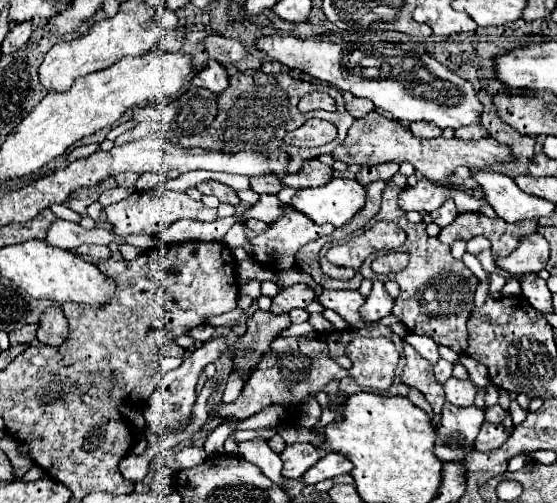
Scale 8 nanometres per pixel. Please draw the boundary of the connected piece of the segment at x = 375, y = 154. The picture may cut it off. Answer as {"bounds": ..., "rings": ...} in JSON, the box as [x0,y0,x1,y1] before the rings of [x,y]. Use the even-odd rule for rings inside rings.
{"bounds":[332,112,514,184],"rings":[[[372,112],[352,124],[348,130],[348,136],[340,148],[332,152],[336,160],[342,160],[346,164],[384,164],[384,162],[410,162],[418,174],[422,174],[426,180],[436,184],[446,184],[448,178],[454,174],[456,166],[466,166],[472,172],[478,170],[490,170],[492,166],[508,164],[514,160],[512,148],[494,140],[494,138],[480,138],[480,140],[458,140],[458,138],[432,138],[432,140],[420,140],[410,134],[408,128],[404,128],[398,120],[390,120],[386,116],[380,116],[380,112]]]}

